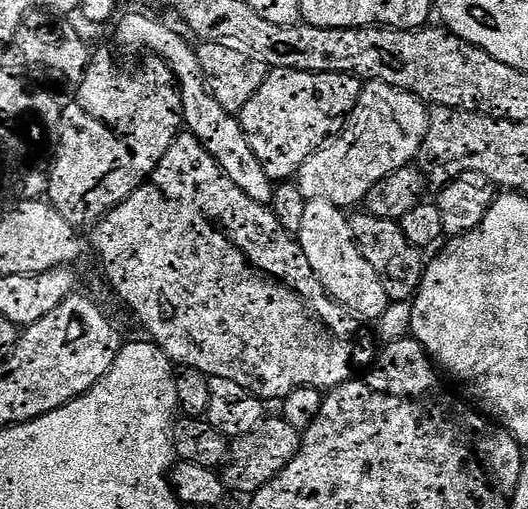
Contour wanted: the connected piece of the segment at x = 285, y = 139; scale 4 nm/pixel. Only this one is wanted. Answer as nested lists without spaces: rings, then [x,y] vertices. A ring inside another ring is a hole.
[[[270,68],[268,77],[257,90],[257,95],[251,97],[243,109],[237,113],[248,144],[251,145],[252,152],[255,153],[255,157],[258,157],[270,180],[280,183],[289,177],[294,178],[306,159],[315,153],[326,139],[339,134],[342,123],[356,105],[362,84],[362,80],[352,74],[313,73],[293,68]],[[305,123],[311,123],[317,127],[311,127],[305,133]]]

